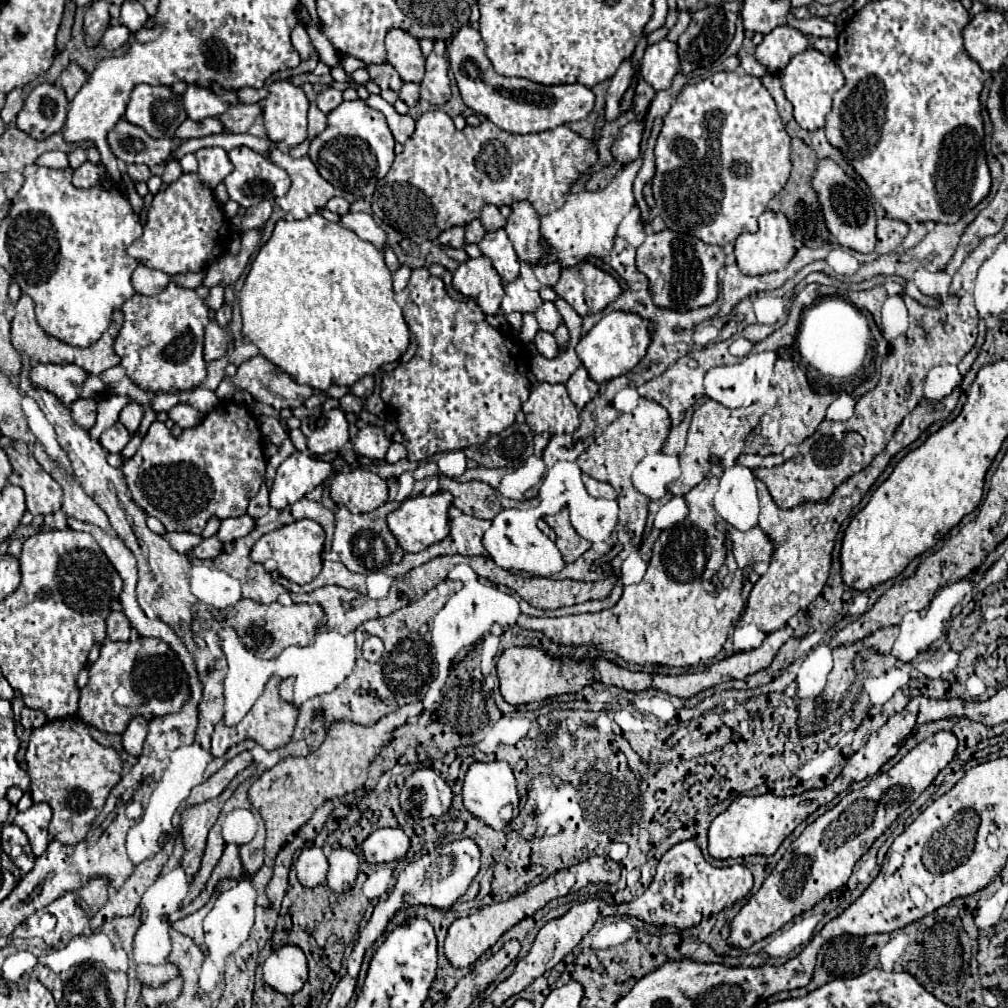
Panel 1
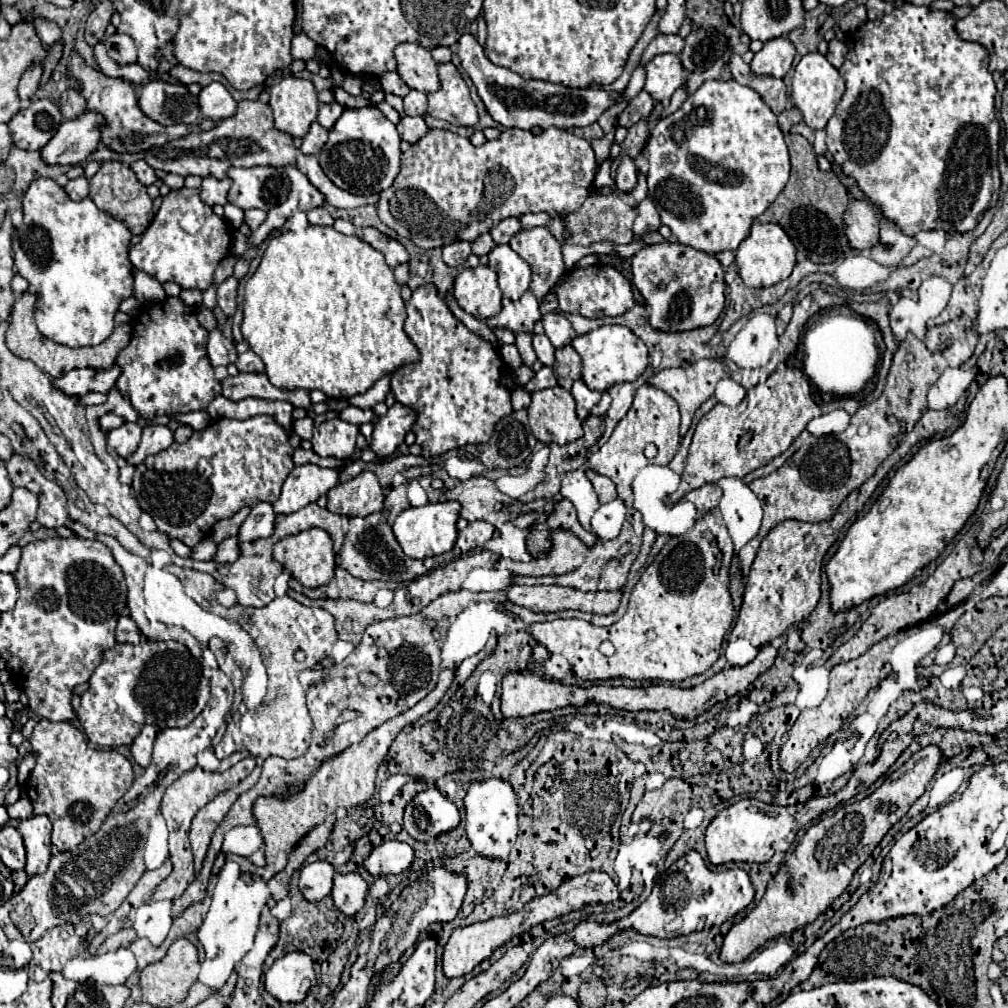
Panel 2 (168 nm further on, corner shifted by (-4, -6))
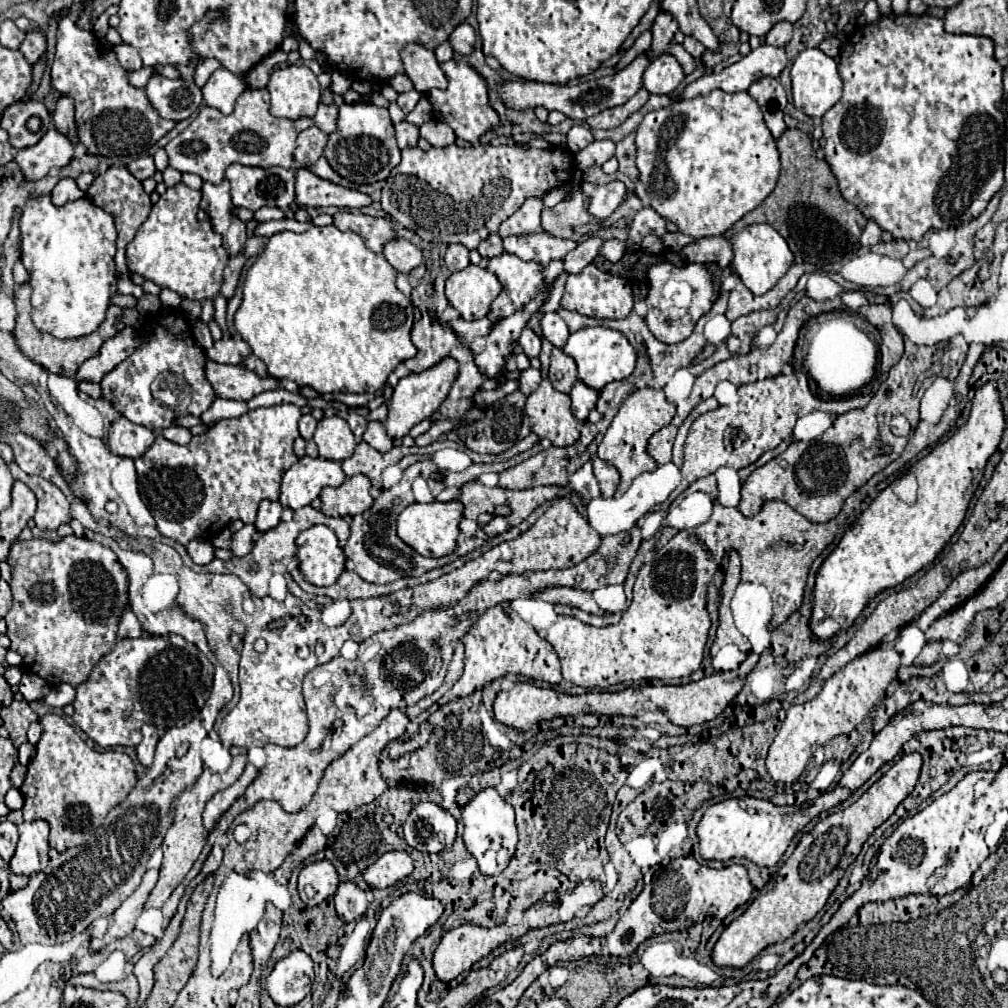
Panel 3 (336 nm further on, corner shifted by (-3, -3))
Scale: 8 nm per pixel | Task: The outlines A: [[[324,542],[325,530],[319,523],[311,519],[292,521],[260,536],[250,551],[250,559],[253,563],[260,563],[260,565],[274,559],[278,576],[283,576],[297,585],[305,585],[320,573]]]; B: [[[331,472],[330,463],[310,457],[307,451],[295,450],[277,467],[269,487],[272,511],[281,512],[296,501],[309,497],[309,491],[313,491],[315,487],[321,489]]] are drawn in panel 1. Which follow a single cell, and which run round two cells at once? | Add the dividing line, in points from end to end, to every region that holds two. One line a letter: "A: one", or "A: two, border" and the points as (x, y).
A: one
B: one

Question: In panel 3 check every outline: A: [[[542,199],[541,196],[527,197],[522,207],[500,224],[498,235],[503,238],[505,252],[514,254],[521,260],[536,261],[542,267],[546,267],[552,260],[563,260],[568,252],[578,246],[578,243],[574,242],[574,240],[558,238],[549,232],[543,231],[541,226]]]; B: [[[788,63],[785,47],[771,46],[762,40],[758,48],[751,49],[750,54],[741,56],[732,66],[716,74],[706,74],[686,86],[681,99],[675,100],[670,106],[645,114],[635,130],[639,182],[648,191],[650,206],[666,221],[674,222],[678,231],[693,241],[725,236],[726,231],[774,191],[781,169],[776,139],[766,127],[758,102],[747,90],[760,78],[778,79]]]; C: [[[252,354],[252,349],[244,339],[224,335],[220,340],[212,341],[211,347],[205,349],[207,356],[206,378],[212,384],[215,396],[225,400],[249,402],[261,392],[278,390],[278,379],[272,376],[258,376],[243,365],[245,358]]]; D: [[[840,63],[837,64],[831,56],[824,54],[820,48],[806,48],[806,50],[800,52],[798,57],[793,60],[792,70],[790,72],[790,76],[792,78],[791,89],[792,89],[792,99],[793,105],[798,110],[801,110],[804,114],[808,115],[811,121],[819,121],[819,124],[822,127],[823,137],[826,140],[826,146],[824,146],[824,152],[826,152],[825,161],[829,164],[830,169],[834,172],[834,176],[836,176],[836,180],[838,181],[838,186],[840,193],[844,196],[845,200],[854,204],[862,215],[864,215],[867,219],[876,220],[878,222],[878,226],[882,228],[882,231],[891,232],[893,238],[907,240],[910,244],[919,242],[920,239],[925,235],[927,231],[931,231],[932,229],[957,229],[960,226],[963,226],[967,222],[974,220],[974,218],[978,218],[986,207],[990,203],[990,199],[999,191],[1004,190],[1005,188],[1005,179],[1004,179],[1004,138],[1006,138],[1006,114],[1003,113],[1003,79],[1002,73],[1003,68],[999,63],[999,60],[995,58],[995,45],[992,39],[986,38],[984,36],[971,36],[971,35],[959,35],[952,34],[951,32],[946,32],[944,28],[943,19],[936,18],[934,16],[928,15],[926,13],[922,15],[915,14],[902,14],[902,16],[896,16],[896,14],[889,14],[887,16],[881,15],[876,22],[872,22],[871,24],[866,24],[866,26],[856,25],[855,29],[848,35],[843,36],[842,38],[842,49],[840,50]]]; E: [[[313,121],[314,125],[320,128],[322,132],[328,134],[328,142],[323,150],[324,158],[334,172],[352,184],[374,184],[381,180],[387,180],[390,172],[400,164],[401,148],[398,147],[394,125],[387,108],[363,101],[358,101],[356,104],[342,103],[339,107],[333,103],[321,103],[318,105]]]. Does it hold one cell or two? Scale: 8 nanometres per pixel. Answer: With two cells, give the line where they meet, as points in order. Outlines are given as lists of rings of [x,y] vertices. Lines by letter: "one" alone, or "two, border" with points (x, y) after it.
A: two, border (543, 231), (507, 235), (503, 239)
B: two, border (746, 91), (728, 92), (714, 88), (707, 93), (681, 99)
C: two, border (207, 360), (225, 363), (242, 365)
D: two, border (837, 64), (837, 71), (842, 80), (842, 93), (821, 116), (819, 121)
E: two, border (339, 107), (335, 128), (328, 135)

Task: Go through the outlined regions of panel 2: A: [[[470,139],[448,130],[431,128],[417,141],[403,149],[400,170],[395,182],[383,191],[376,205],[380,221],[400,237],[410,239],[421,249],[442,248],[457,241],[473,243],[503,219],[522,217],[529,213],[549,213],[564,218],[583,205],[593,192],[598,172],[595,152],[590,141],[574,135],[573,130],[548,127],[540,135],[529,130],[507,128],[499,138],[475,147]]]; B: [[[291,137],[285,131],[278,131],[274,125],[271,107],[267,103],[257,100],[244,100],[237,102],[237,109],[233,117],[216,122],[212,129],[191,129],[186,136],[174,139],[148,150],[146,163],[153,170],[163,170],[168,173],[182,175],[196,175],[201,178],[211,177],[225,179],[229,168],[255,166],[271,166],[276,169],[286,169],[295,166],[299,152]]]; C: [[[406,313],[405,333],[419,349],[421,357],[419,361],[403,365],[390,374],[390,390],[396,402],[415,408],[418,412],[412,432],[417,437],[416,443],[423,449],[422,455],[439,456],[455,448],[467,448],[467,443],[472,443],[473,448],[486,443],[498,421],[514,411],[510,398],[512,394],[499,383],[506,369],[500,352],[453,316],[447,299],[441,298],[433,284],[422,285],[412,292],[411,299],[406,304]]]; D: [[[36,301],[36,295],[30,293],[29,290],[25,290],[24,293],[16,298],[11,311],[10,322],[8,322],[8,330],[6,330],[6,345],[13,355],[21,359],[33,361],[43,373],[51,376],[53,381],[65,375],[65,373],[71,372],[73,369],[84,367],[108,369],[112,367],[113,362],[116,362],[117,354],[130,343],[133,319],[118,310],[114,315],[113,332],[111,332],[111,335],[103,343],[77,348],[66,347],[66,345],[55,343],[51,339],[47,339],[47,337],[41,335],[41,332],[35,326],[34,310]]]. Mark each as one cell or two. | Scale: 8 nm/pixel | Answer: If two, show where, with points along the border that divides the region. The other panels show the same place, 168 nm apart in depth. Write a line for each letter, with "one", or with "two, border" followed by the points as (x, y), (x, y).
A: one
B: one
C: one
D: one

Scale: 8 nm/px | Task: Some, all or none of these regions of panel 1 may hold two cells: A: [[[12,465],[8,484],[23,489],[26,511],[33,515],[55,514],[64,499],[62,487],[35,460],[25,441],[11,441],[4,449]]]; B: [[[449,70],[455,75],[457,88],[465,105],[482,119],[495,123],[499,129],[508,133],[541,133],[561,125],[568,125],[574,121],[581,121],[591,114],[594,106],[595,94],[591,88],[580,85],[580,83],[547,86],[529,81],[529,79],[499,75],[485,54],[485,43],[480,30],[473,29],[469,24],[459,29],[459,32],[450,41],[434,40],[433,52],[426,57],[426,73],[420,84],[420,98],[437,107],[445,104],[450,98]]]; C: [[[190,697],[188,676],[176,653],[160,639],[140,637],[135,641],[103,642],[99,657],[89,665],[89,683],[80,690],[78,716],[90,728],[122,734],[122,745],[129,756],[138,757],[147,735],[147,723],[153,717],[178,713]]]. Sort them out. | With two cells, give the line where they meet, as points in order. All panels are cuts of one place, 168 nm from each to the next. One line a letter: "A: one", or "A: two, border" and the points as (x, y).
A: one
B: two, border (448, 41), (445, 55), (449, 69)
C: two, border (147, 721), (142, 716), (135, 716), (126, 725), (122, 734)

